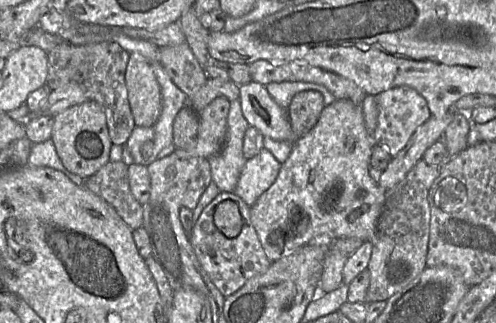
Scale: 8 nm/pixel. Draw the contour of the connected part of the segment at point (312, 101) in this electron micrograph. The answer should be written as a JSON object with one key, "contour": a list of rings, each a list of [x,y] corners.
{"contour":[[[317,91],[296,93],[287,109],[293,133],[297,137],[308,133],[318,122],[325,106],[323,95]]]}

